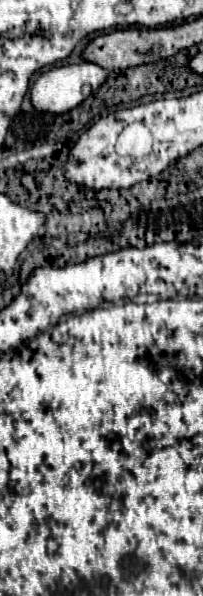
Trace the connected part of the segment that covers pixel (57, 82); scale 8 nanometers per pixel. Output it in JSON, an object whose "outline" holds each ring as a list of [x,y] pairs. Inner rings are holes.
{"outline":[[[82,61],[78,65],[62,65],[62,67],[54,67],[46,73],[42,73],[34,85],[32,85],[32,105],[38,111],[48,111],[48,113],[56,113],[62,115],[66,111],[72,111],[74,107],[78,107],[92,91],[96,91],[104,81],[106,81],[108,73],[106,69],[102,69],[96,63],[88,63]]]}

